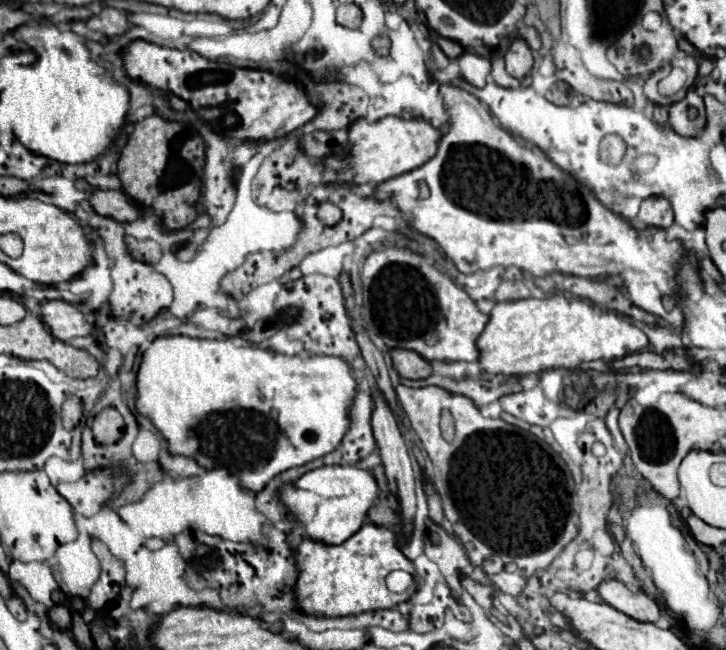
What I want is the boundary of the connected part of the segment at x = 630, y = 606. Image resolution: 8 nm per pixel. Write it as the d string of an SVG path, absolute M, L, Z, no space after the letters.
M606 580L598 586L598 592L606 604L634 620L656 622L660 618L660 608L650 596L646 596L644 592L632 592L622 582Z

